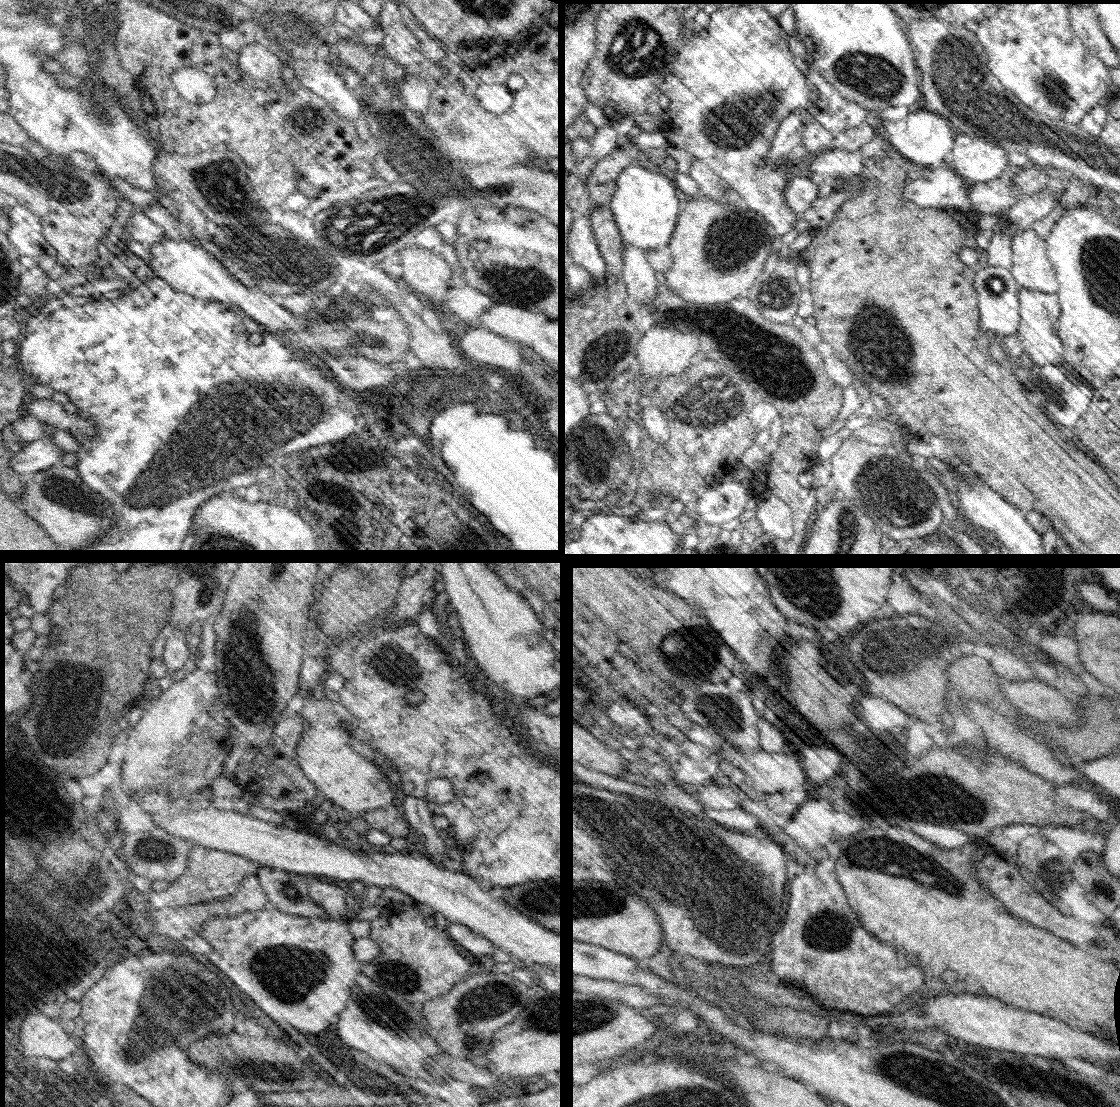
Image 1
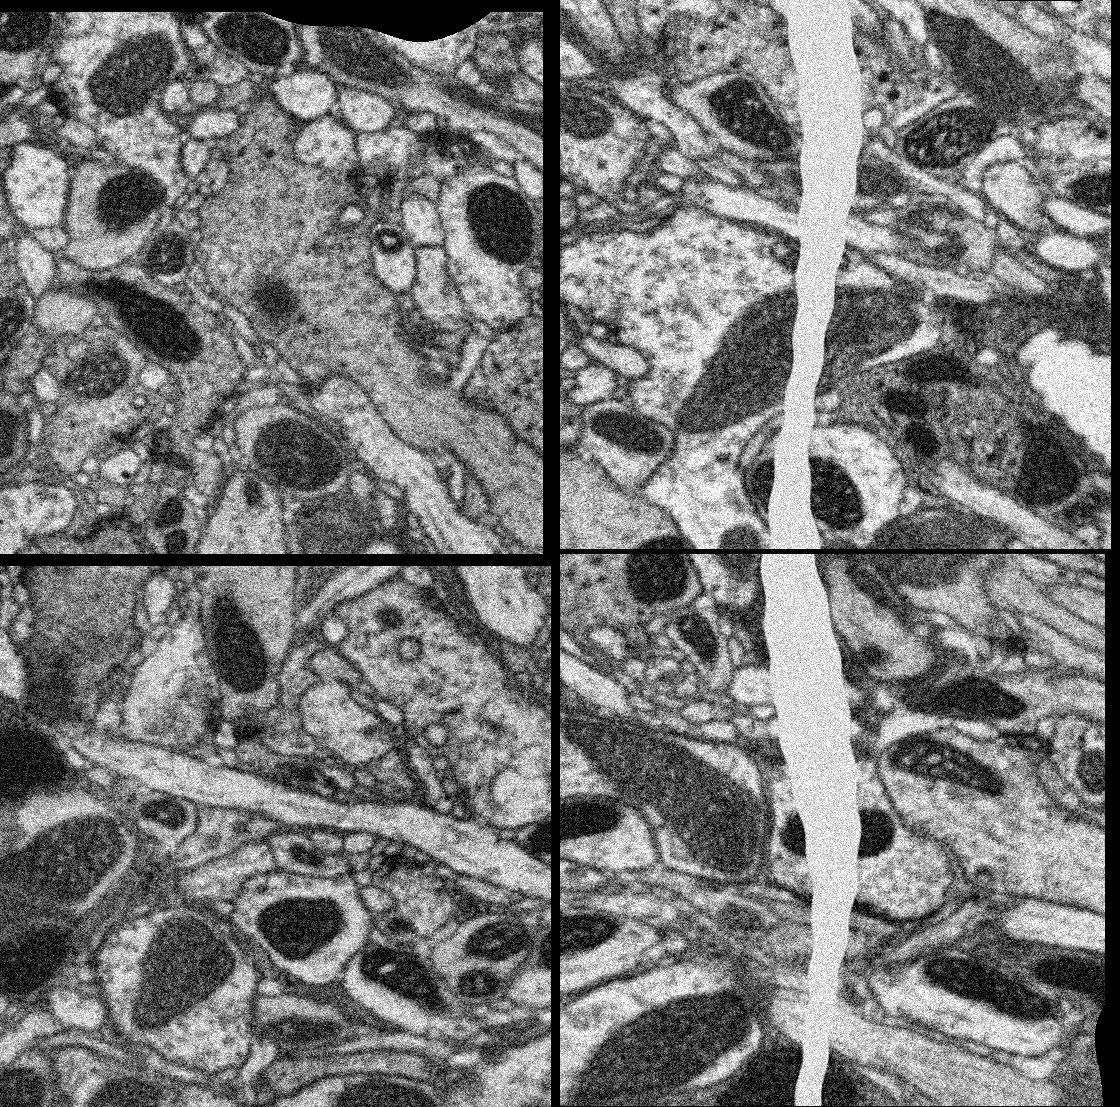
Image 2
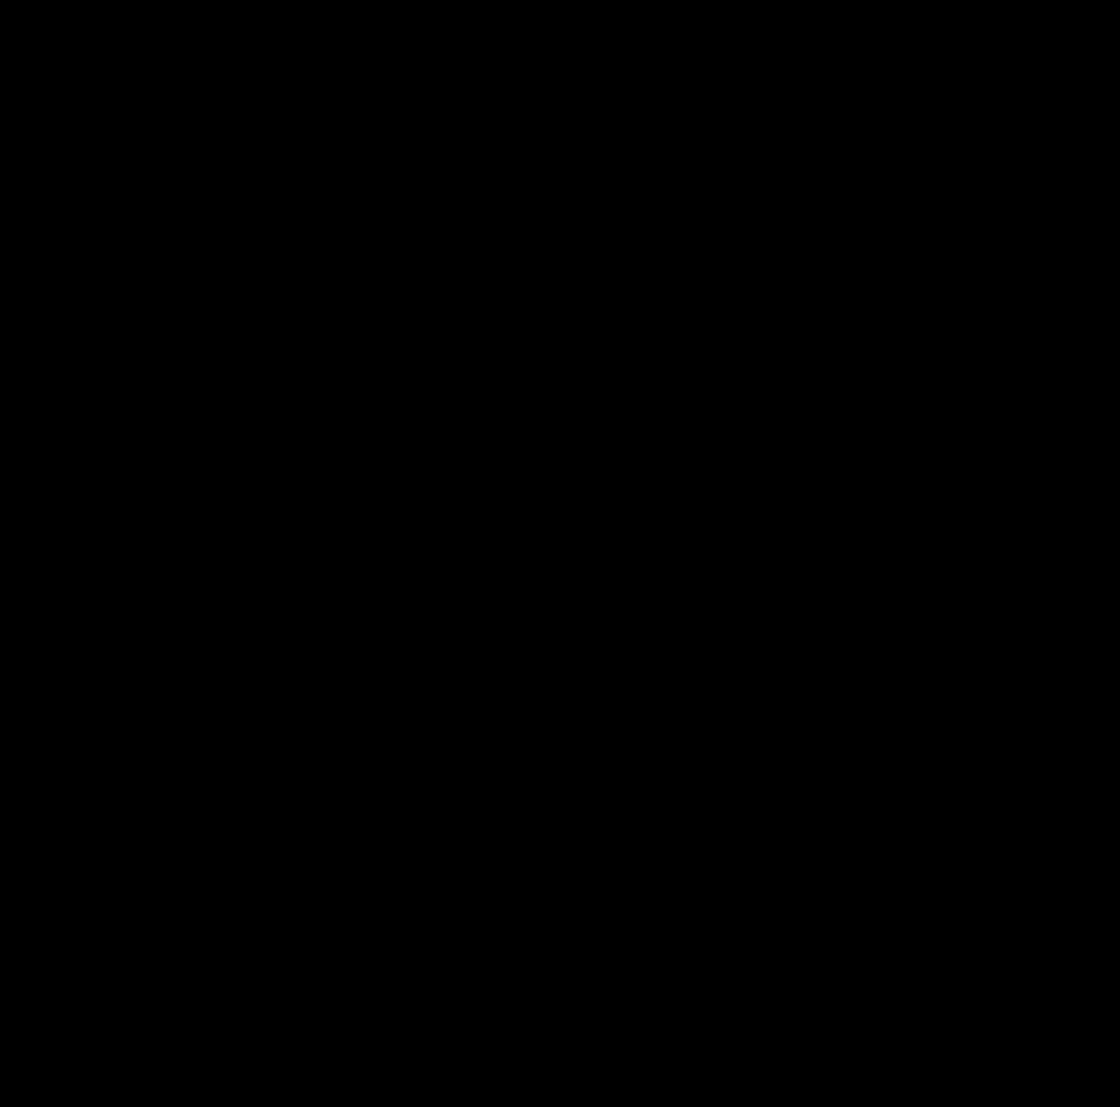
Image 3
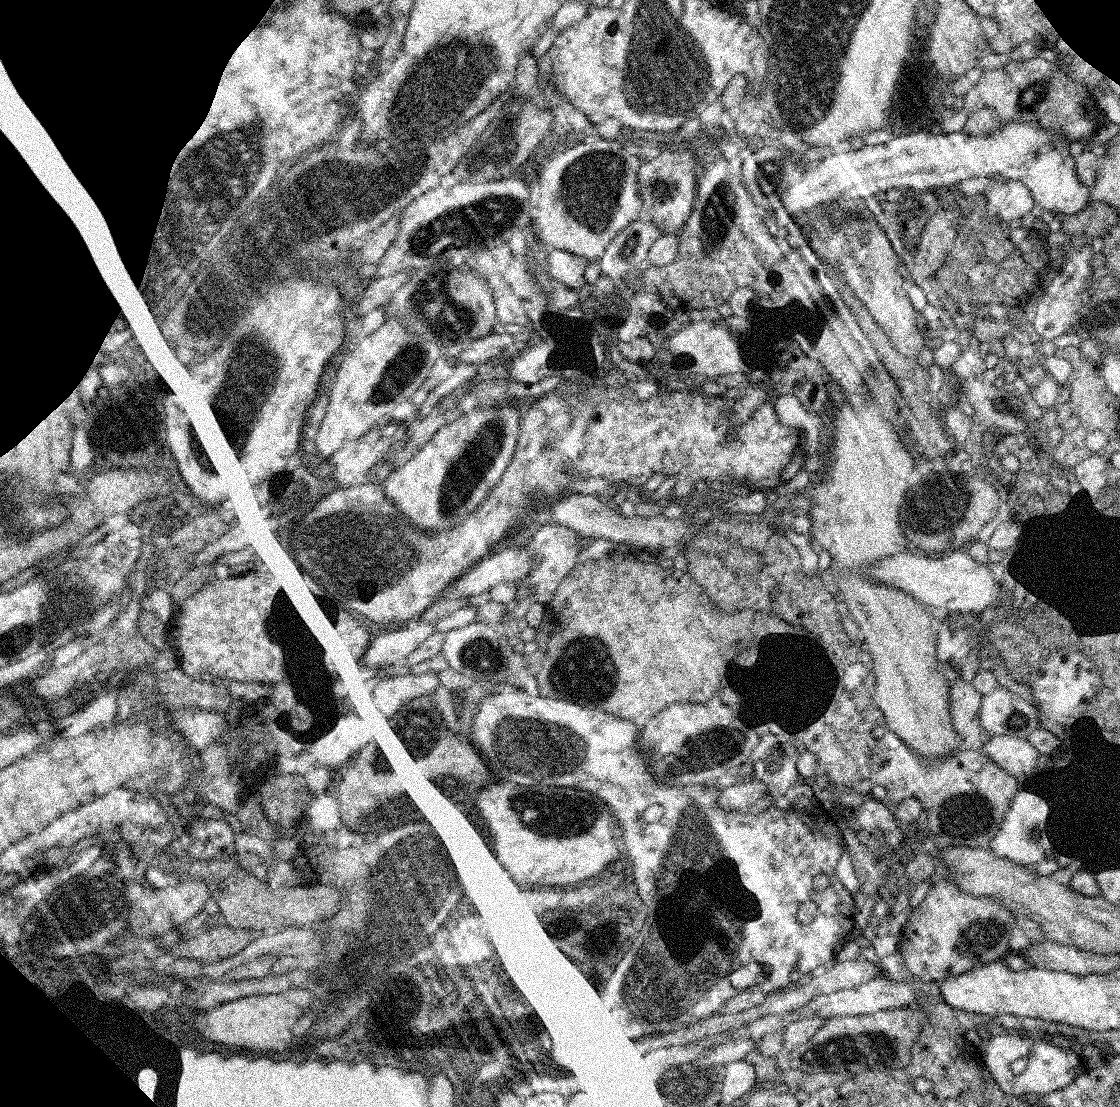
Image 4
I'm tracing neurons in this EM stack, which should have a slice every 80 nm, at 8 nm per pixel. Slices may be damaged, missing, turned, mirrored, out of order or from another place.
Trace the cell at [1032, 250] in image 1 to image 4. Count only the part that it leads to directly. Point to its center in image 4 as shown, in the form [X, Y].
[1016, 757]

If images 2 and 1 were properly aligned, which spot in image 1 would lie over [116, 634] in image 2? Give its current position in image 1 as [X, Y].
[136, 670]

